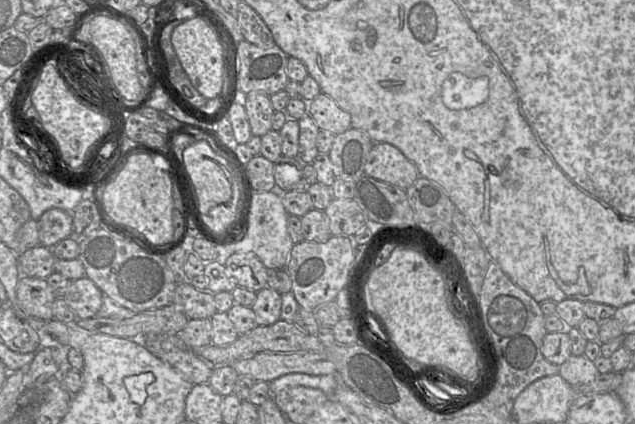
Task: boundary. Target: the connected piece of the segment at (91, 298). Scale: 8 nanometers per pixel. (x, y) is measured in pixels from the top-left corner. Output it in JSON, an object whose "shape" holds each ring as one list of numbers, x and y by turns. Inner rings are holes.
{"shape":[[84,276,72,280,62,298,77,319,88,319,95,317,101,308,103,293,91,279]]}

